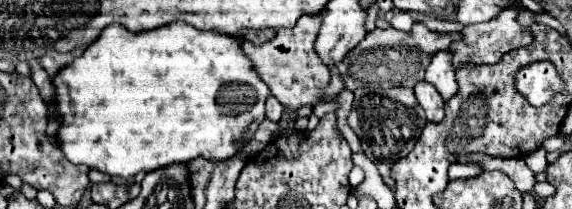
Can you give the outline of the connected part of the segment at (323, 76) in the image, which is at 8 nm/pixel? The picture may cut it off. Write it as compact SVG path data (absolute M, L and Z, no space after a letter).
M300 17L300 21L292 29L280 29L278 35L264 45L252 45L248 41L242 43L244 53L252 57L256 71L260 73L260 77L264 77L264 83L270 87L272 95L280 101L280 105L286 109L278 123L280 133L284 137L296 131L296 119L298 119L296 111L304 105L316 105L320 101L320 89L328 85L328 69L320 65L320 57L316 57L314 51L318 31L320 31L320 17Z

